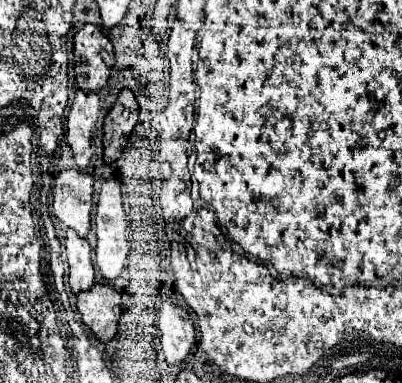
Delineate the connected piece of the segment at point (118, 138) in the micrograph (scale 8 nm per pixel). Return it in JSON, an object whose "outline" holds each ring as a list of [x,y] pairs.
{"outline":[[[123,88],[117,94],[117,100],[103,122],[103,132],[105,132],[103,158],[107,164],[115,162],[121,156],[133,132],[133,126],[137,124],[137,114],[139,114],[139,106],[137,106],[133,92],[129,88]]]}

